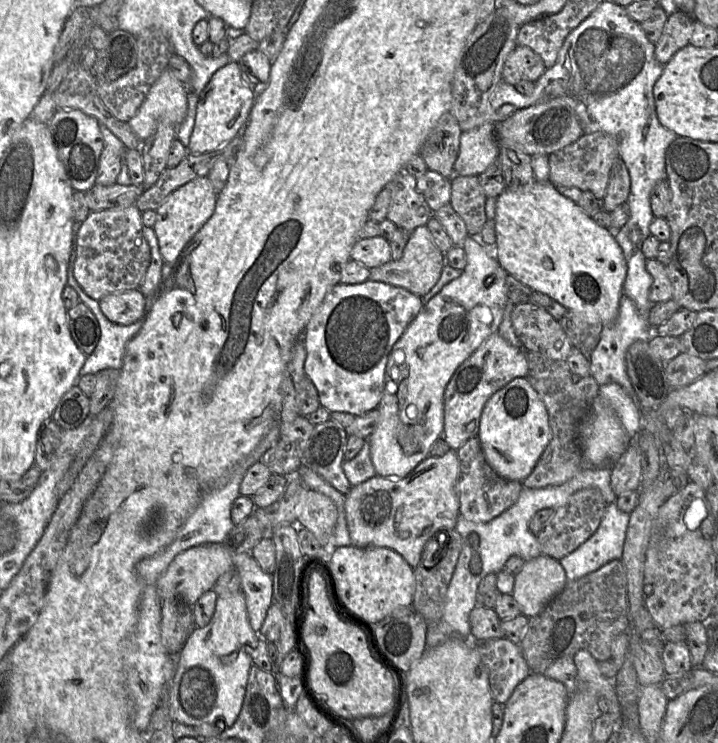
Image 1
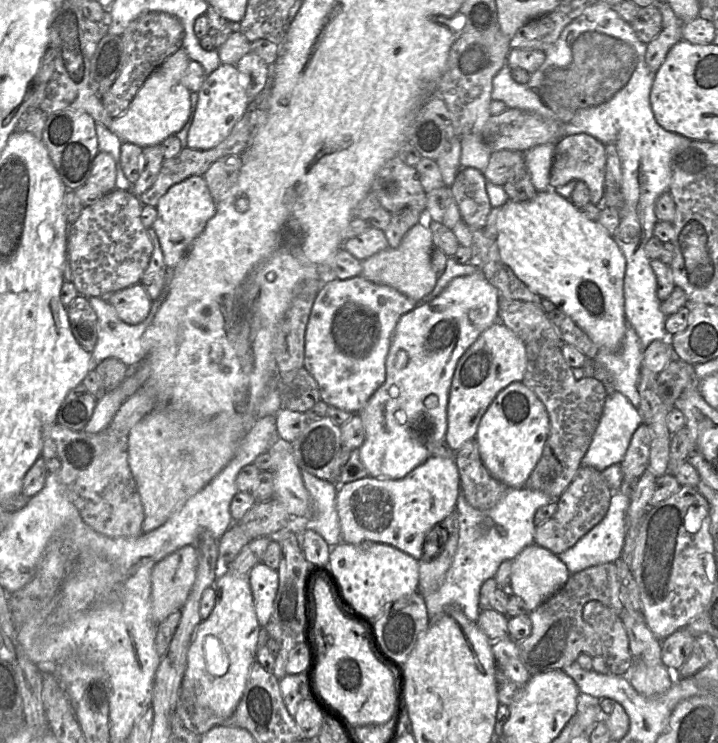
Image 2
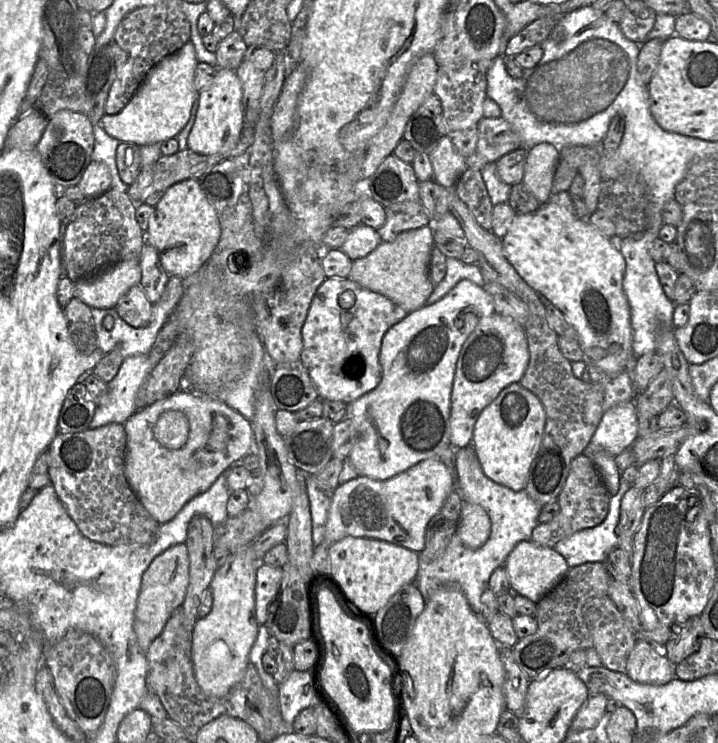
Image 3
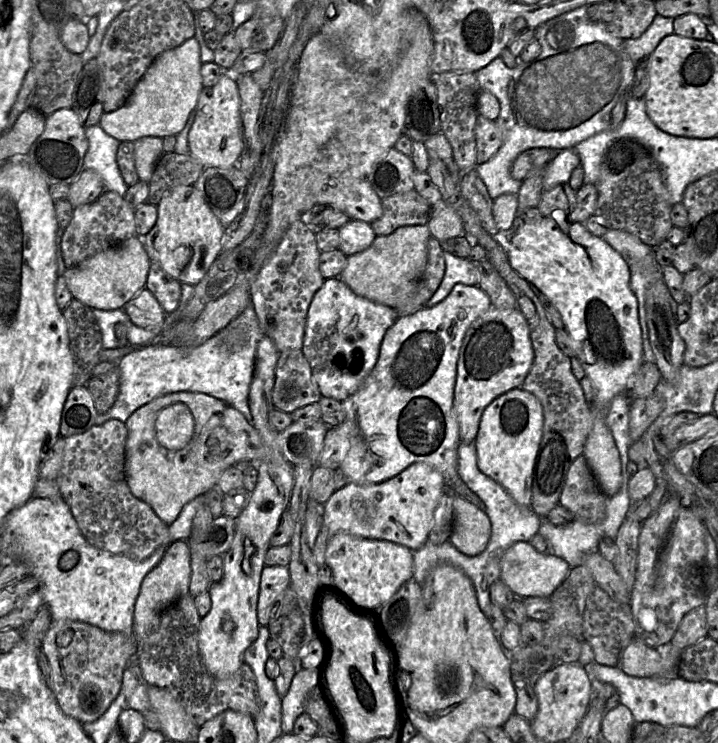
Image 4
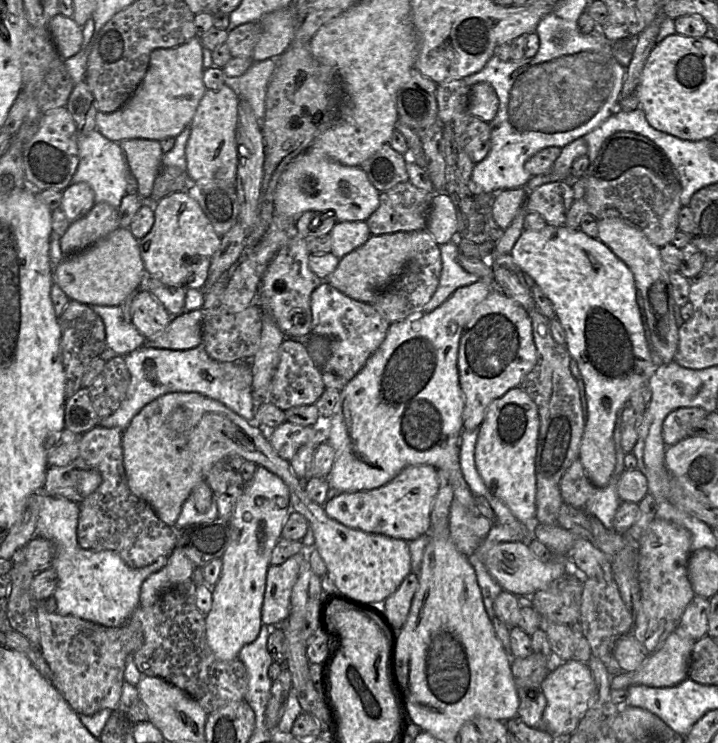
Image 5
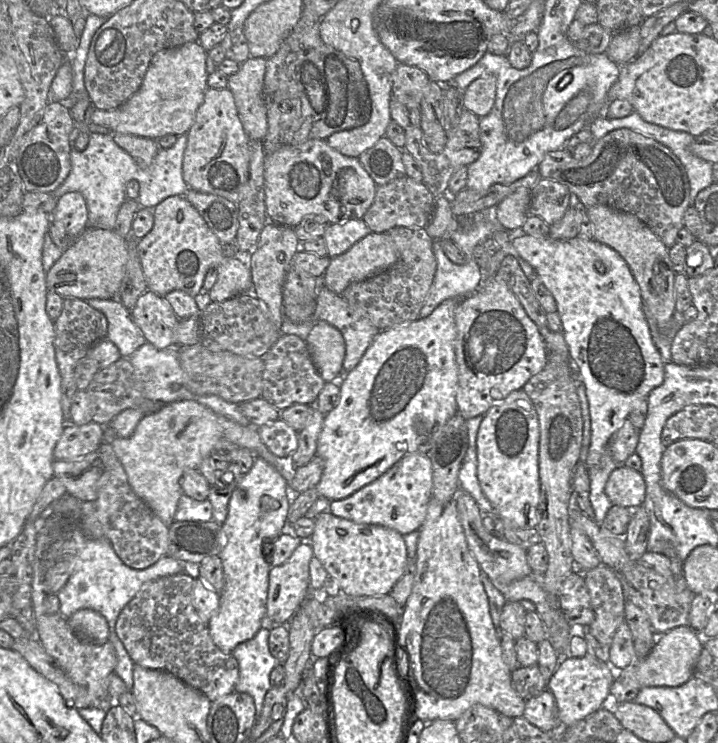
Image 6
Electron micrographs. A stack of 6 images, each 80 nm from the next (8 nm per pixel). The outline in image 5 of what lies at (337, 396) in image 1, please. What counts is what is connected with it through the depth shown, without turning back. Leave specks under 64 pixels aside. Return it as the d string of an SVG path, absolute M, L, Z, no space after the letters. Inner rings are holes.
M322 280L313 291L310 304L312 312L310 335L322 335L330 340L331 355L321 368L323 382L326 388L341 391L380 347L391 324L371 304L346 296L326 280Z

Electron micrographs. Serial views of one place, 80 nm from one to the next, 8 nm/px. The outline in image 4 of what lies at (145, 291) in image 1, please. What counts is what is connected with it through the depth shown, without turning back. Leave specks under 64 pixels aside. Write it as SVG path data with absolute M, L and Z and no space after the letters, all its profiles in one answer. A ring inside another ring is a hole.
M151 261L145 287L156 297L166 314L175 311L181 297L181 283Z

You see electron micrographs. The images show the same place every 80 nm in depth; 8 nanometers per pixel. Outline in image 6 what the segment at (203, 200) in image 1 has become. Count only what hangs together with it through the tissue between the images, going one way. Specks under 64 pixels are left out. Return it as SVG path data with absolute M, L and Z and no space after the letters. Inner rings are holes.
M184 195L164 199L153 209L153 215L152 229L137 244L148 290L162 297L173 290L181 290L195 297L202 291L206 273L213 268L218 277L208 292L211 302L221 302L240 293L252 292L249 263L241 255L225 253L222 242Z

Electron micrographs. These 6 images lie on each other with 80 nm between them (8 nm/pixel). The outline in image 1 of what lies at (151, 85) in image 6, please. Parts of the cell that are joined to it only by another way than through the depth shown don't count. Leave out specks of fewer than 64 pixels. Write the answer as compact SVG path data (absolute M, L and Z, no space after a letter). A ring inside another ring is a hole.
M167 68L155 81L137 114L128 121L128 125L141 142L155 132L160 122L170 122L179 127L187 113L187 98L187 87Z

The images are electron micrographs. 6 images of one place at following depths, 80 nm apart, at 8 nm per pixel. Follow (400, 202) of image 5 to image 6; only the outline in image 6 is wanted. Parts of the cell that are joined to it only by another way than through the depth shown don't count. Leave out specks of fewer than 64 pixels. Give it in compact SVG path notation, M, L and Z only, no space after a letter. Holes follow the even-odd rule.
M407 175L377 185L374 201L362 218L370 231L382 233L396 227L425 228L433 213L436 198L423 182Z

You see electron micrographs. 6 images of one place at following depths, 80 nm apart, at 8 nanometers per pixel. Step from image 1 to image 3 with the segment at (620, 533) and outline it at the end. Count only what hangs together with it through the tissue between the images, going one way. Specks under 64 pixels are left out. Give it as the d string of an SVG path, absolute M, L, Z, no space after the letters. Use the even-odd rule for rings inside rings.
M620 480L619 491L610 497L609 511L601 524L575 532L553 547L570 568L591 562L605 563L610 551L618 546L617 525L621 502L632 484Z

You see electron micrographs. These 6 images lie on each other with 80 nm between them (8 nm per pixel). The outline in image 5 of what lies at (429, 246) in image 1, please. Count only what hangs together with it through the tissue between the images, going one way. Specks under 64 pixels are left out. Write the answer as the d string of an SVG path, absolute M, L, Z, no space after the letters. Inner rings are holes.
M411 234L371 235L365 244L340 258L337 268L325 280L346 296L372 305L375 296L403 273L414 256Z

